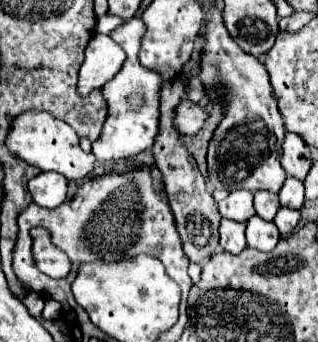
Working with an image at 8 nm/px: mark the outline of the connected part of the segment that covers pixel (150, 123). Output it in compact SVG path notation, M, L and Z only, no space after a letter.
M140 16L126 20L124 24L120 24L118 28L114 28L110 32L110 38L116 44L120 44L122 50L126 52L126 60L124 60L120 72L102 86L102 98L112 108L108 110L100 138L96 142L92 142L92 154L100 162L128 158L128 156L140 154L144 150L152 150L154 138L158 134L160 92L162 92L164 80L162 80L160 72L142 66L138 60L138 50L140 50L140 42L142 42L144 34L146 34L146 24L142 22Z

